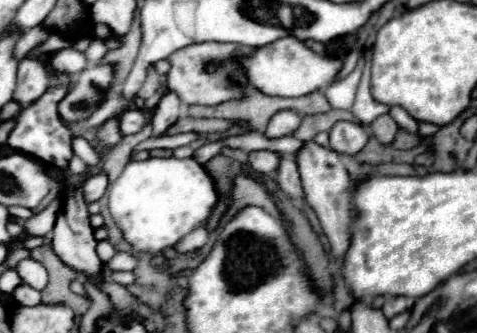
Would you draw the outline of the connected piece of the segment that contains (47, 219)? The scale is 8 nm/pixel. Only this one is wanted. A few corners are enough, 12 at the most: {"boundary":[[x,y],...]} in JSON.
{"boundary":[[53,200],[23,224],[31,236],[47,236],[61,210]]}

